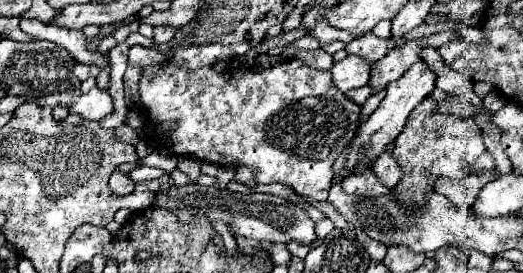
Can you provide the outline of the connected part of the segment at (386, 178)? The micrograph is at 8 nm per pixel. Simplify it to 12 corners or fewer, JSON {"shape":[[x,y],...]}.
{"shape":[[391,145],[373,165],[383,185],[393,189],[401,167],[391,155]]}

